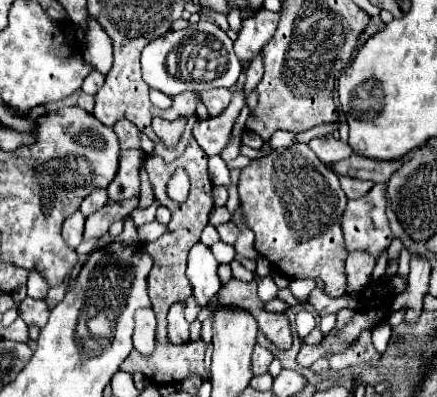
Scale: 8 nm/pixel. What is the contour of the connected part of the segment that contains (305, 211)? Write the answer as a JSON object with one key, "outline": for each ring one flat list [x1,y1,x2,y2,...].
{"outline":[[293,144,245,166,237,188,245,224,255,232,255,248,271,262,273,272,281,272,291,280,321,278,327,286,327,296,343,296,347,250,341,216,347,196,339,186,337,174,319,162,307,144]]}

